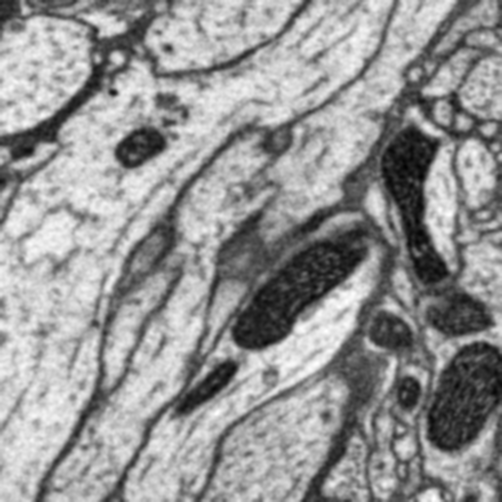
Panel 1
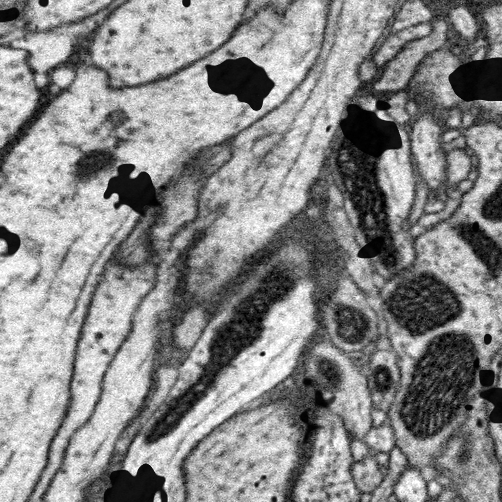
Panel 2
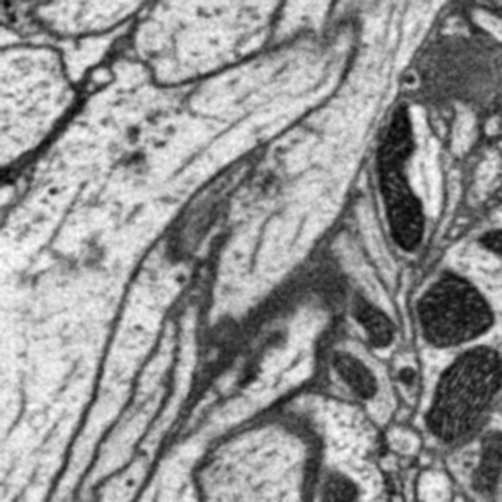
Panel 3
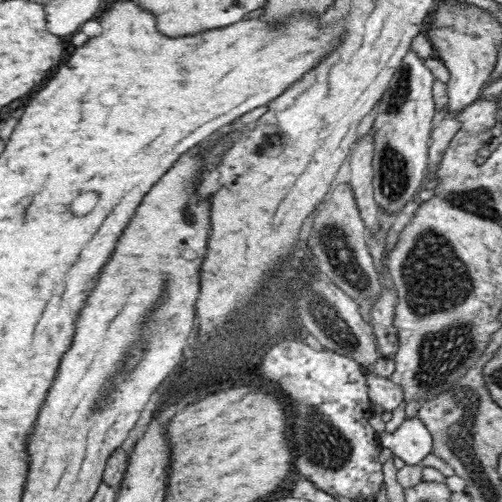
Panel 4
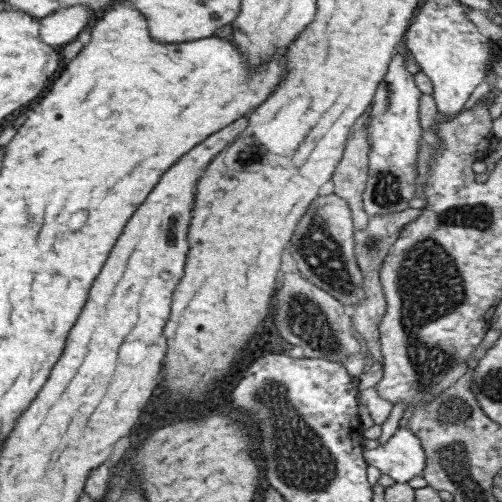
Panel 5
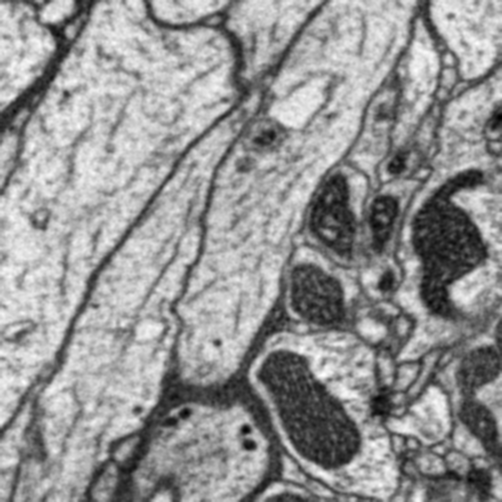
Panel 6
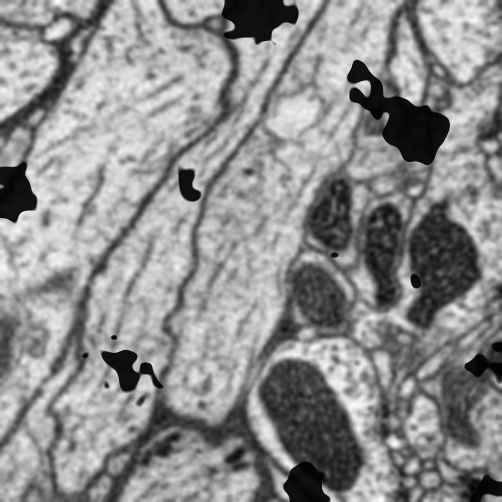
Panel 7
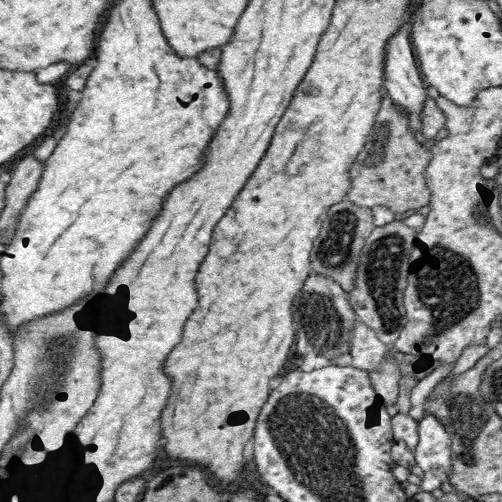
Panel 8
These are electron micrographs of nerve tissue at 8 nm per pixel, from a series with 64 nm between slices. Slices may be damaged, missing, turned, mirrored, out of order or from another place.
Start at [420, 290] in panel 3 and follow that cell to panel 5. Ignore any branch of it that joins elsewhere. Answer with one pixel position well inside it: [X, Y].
[445, 274]

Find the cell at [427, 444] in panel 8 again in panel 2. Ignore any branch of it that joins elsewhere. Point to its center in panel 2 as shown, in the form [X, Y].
[411, 490]

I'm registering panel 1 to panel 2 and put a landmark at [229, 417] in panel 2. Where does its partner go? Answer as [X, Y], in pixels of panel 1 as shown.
[252, 408]

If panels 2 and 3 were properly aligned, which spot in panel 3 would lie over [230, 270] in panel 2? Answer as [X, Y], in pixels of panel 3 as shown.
[263, 274]

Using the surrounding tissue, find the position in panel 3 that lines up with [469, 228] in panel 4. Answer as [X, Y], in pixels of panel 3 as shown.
[490, 265]

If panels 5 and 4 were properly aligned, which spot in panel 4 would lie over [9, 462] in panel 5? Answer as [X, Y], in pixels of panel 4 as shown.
[31, 440]

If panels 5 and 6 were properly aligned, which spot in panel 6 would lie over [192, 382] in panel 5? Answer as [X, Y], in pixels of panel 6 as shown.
[213, 355]

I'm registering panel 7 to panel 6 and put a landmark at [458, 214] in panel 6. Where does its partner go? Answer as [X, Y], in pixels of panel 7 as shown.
[460, 233]

